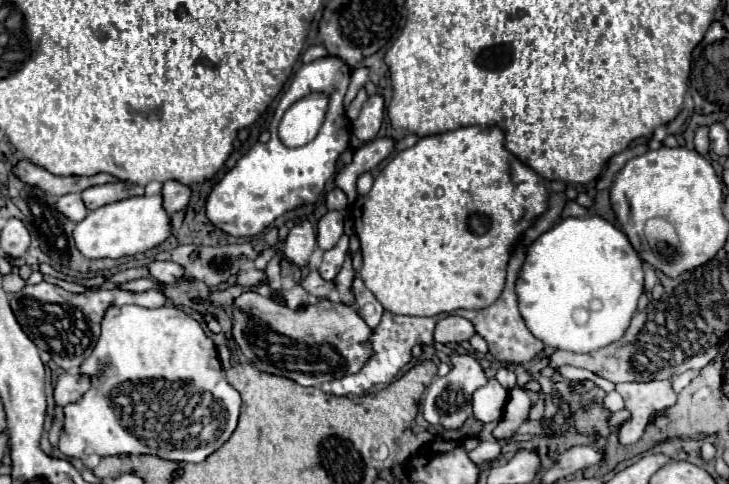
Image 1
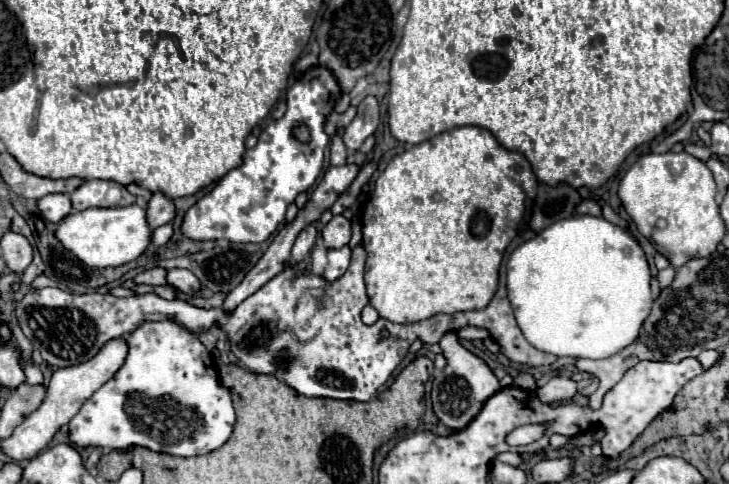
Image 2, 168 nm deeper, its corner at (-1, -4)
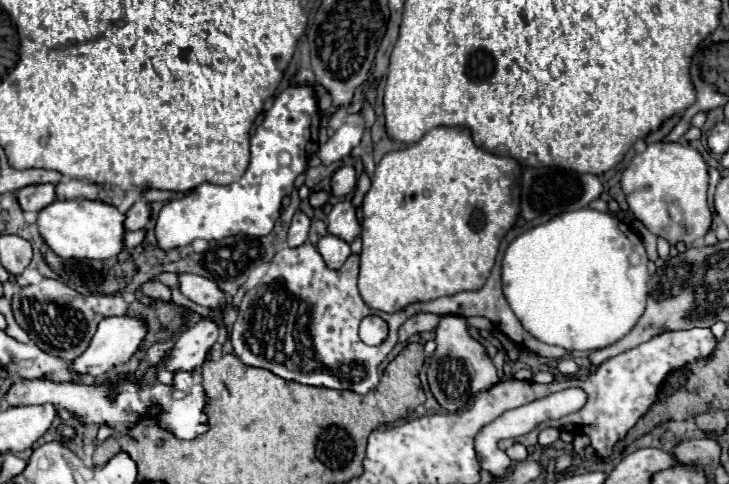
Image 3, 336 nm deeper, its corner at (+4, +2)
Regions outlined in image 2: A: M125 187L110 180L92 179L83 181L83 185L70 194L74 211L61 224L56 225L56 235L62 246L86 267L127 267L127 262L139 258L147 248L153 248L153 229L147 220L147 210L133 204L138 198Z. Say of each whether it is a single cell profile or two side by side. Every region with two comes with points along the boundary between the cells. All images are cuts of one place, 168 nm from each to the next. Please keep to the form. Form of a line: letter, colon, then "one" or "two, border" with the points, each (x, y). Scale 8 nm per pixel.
A: two, border (132, 204), (109, 207), (96, 206), (74, 211)

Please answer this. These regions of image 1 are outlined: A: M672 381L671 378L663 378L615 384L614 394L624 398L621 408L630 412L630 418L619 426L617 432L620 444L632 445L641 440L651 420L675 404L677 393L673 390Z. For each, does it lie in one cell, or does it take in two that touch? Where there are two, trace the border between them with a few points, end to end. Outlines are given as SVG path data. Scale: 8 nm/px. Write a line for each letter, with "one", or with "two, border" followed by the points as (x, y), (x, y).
A: one

